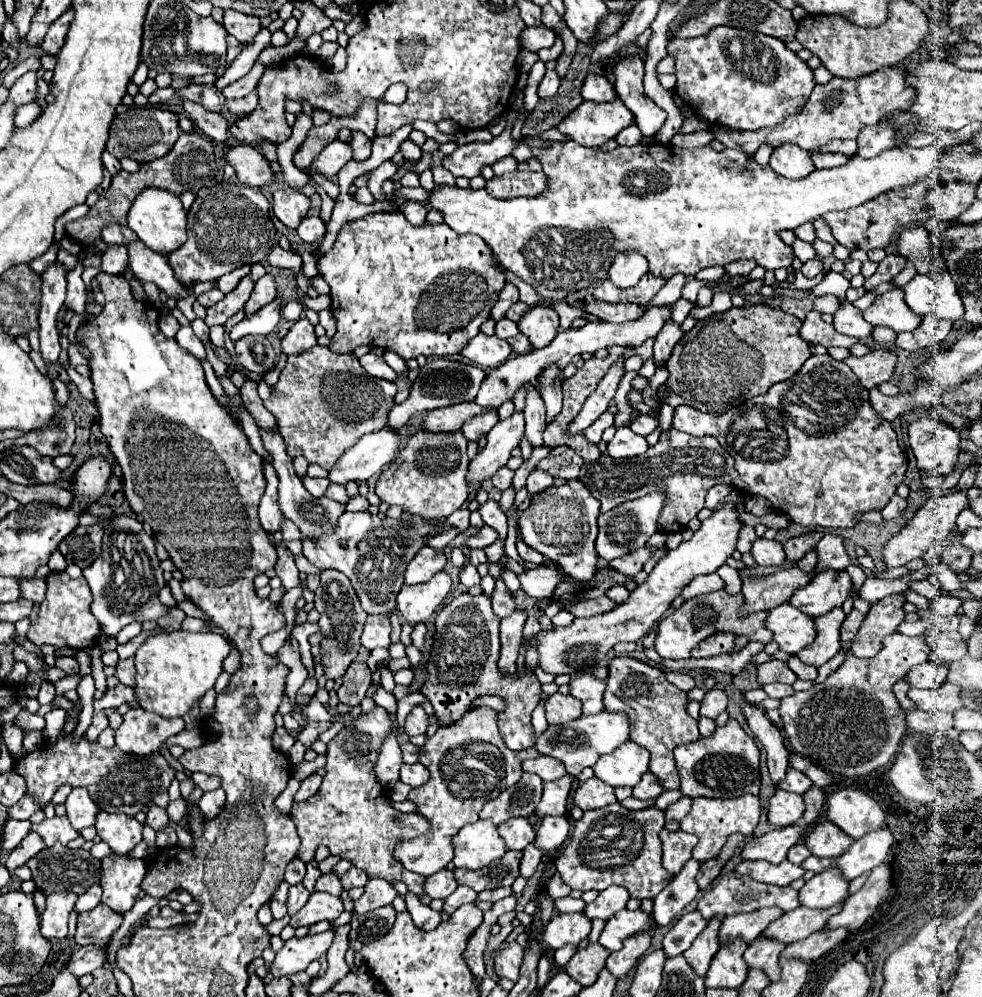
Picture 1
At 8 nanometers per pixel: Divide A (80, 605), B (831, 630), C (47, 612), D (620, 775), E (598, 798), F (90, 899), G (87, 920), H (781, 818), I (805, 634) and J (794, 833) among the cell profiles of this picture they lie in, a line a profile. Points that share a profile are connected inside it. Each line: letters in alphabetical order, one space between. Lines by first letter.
A C
B
D
E
F
G
H
I
J

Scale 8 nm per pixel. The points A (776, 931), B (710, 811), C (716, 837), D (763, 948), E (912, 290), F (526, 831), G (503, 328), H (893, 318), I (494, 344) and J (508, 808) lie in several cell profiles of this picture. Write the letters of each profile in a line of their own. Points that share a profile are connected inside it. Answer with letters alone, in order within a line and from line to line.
A
B C
D
E
F
G
H
I
J

